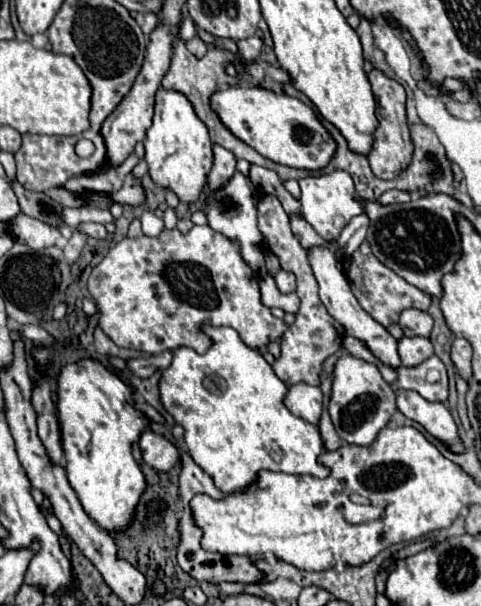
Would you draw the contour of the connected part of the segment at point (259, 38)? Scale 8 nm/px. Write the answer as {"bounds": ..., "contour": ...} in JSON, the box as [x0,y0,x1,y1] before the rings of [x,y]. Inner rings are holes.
{"bounds":[237,30,263,62],"contour":[[[257,30],[251,38],[239,40],[237,46],[239,46],[239,54],[241,54],[245,60],[249,60],[249,62],[259,60],[259,54],[261,54],[261,48],[263,48],[263,32]]]}

